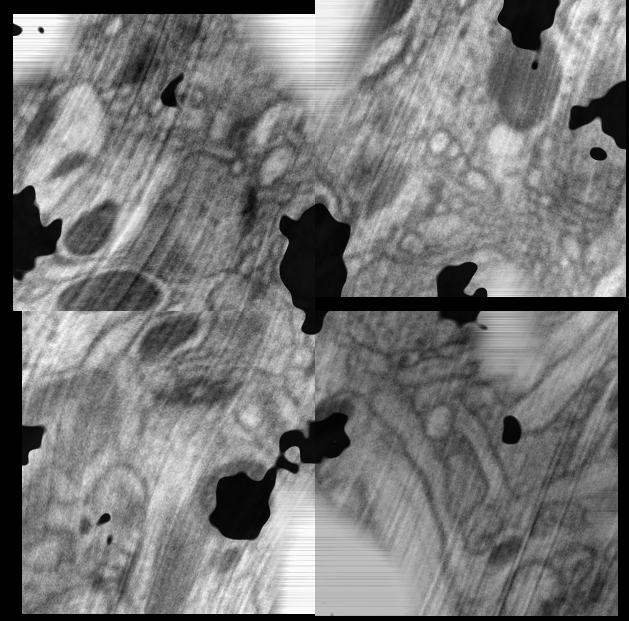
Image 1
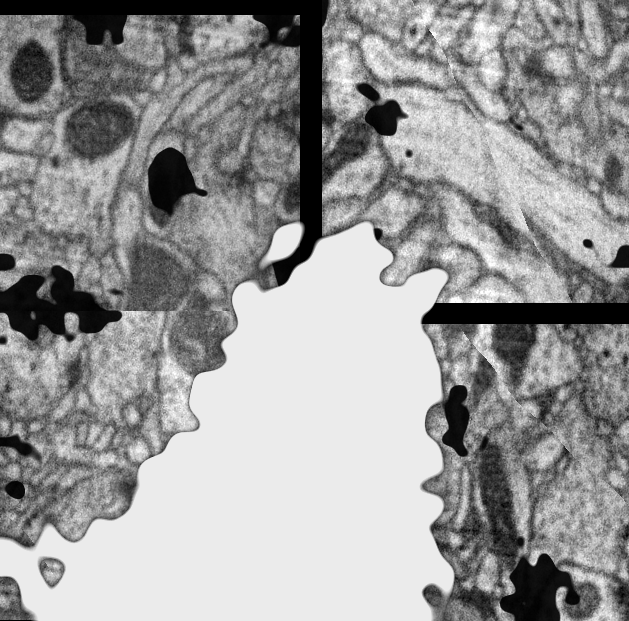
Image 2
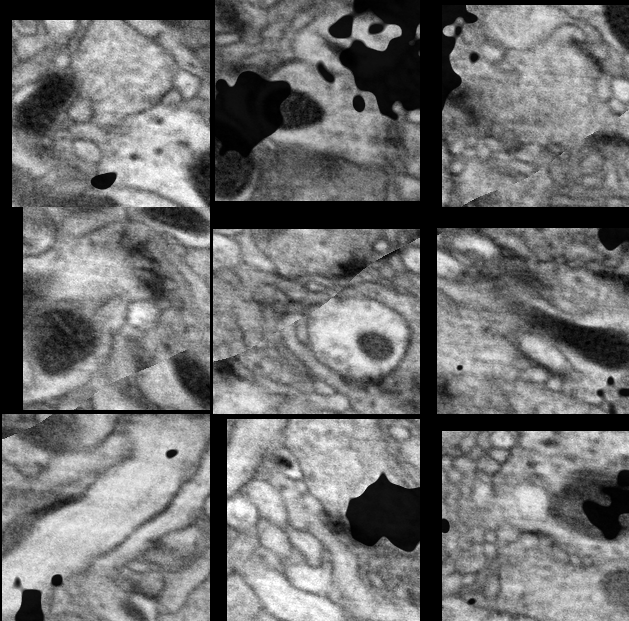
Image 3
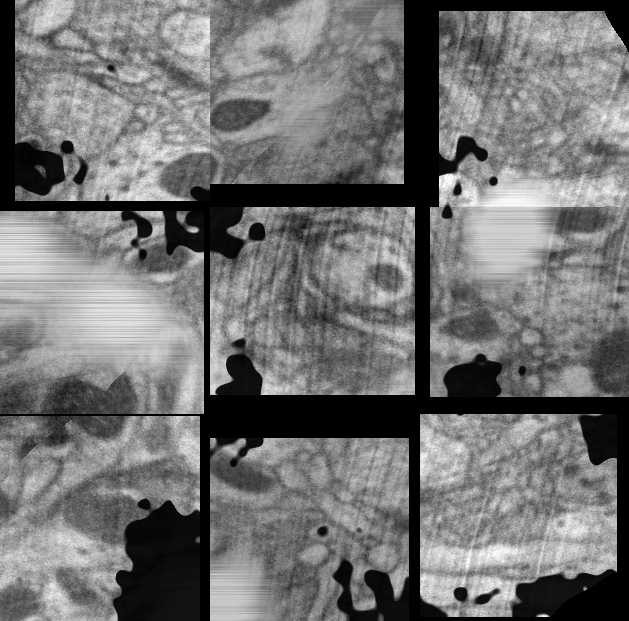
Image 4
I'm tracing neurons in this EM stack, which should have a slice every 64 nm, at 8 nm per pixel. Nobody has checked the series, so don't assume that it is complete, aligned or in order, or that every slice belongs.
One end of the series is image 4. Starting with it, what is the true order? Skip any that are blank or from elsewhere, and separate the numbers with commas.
4, 1, 3, 2

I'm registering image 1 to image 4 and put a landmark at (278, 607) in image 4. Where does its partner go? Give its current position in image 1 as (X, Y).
(452, 487)

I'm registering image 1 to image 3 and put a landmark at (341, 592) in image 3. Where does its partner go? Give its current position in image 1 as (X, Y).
(548, 354)

